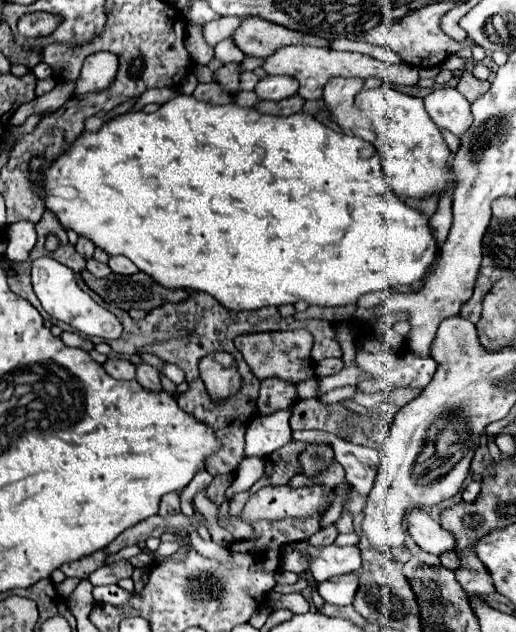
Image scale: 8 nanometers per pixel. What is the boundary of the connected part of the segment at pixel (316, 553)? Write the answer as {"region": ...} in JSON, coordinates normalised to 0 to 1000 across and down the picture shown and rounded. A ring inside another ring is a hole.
{"region":[[[576,858],[576,870],[599,873],[607,892],[599,905],[614,921],[638,918],[645,911],[676,908],[700,899],[700,873],[692,864],[634,864],[634,867],[607,867],[595,858]]]}

